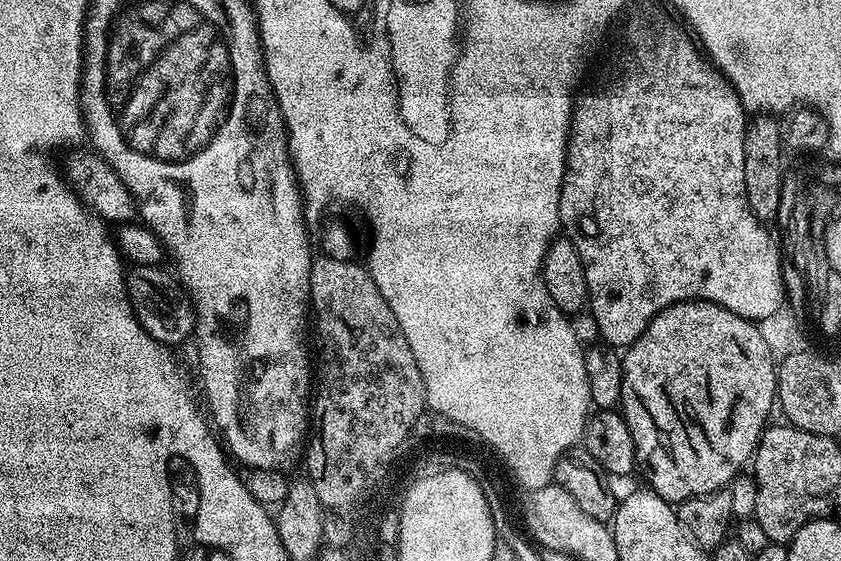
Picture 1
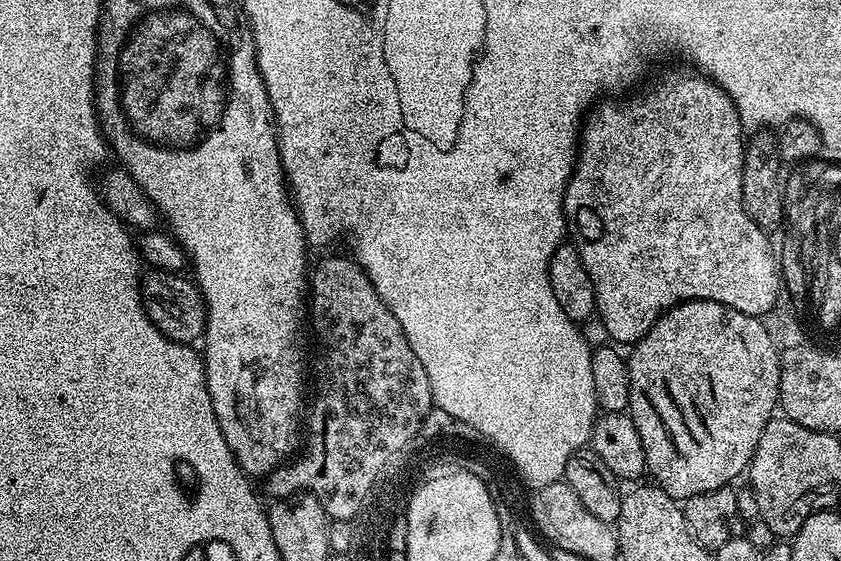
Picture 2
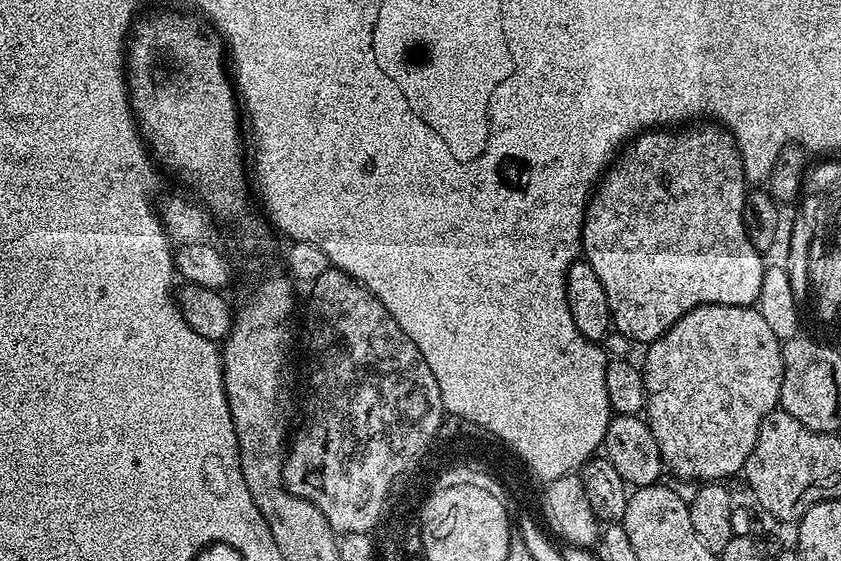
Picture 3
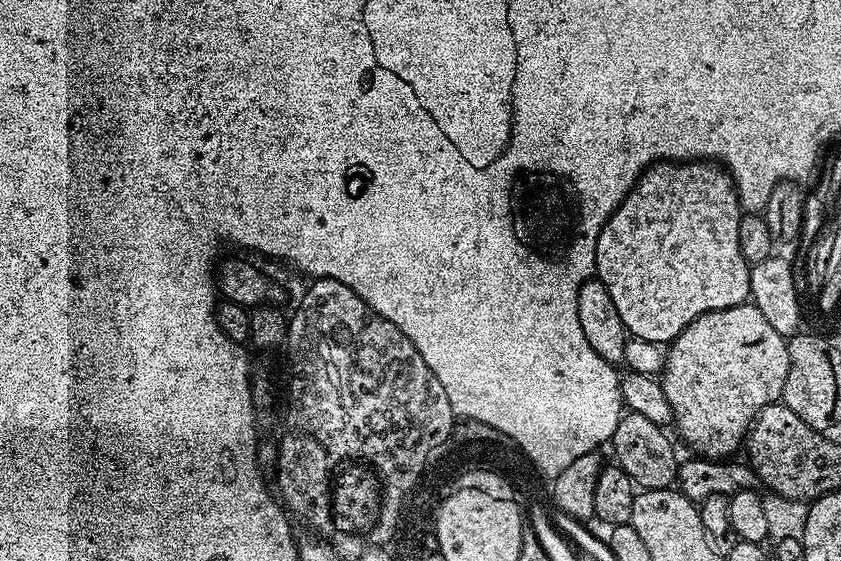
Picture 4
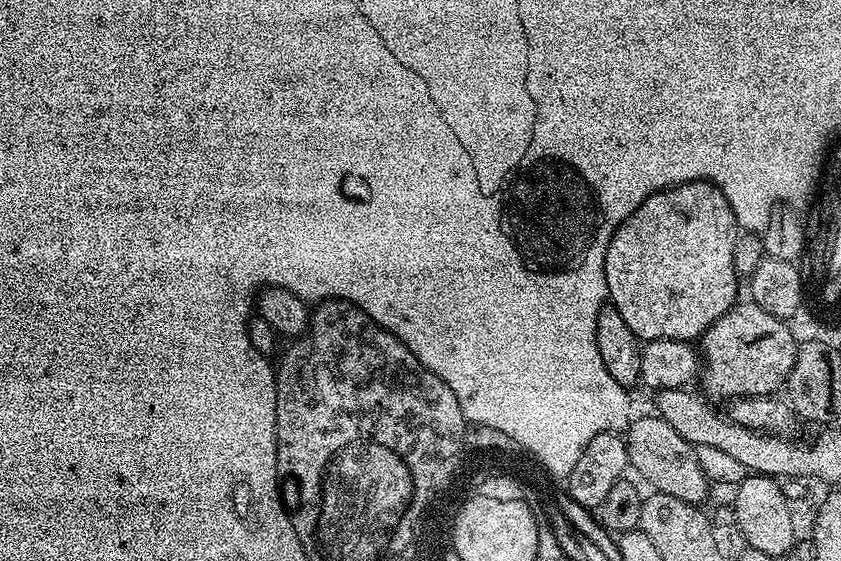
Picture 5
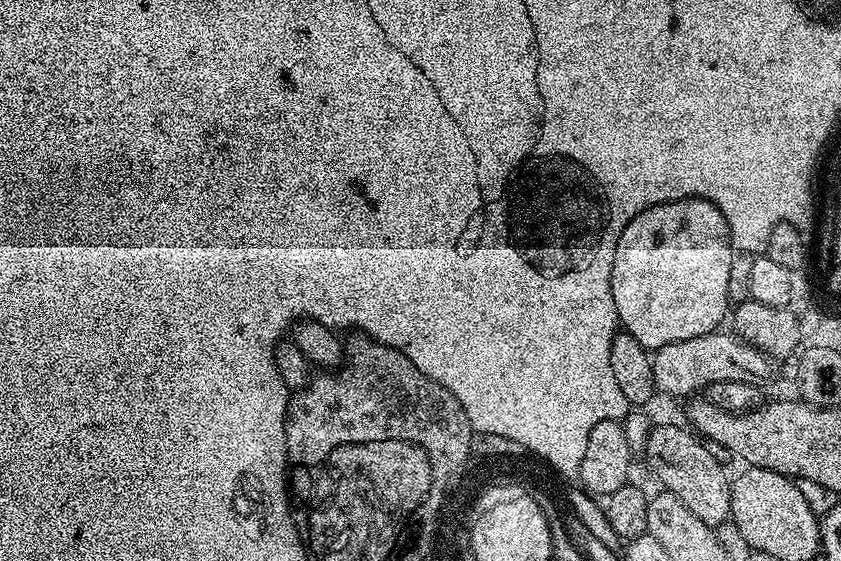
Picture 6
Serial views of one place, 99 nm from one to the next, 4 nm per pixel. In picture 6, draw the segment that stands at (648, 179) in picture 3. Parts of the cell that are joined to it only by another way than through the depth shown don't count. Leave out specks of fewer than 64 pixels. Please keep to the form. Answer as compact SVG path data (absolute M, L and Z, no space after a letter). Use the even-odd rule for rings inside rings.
M691 196L642 210L622 230L614 250L612 293L619 327L649 350L717 331L724 315L730 312L726 285L733 255L726 218L709 200Z

